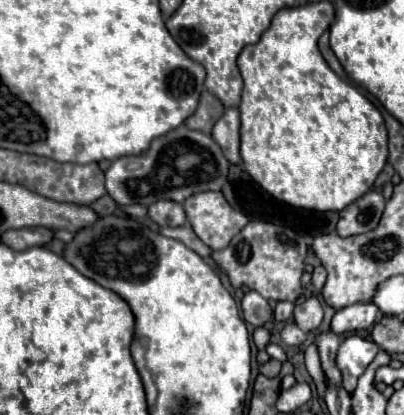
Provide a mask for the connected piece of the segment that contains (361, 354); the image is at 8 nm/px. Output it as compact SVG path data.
M351 334L341 342L339 352L337 352L337 366L343 374L343 386L349 392L353 392L357 378L365 372L367 364L371 364L377 352L379 348L375 342L365 340L357 334Z

